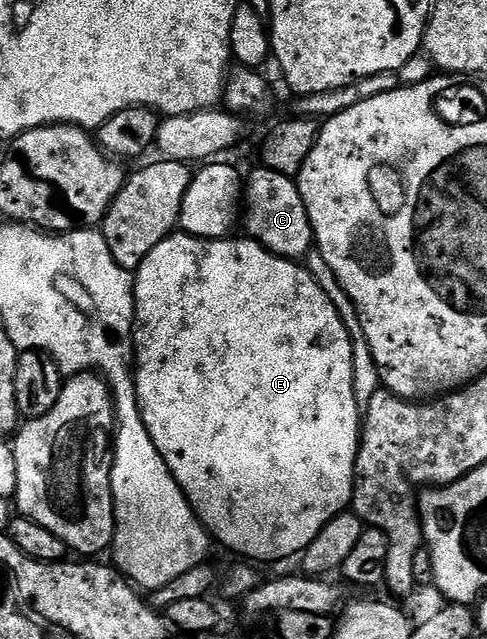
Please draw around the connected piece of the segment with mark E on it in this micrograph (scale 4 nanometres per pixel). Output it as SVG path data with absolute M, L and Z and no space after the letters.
M184 231L174 232L172 237L163 239L147 259L135 270L135 280L133 283L133 307L135 316L133 319L133 352L135 354L135 380L137 383L137 402L143 415L143 423L159 451L159 455L167 463L167 467L173 472L173 477L179 483L179 487L184 491L185 498L189 500L189 505L193 508L197 518L201 520L206 533L214 542L226 545L233 553L238 553L238 558L248 559L250 562L257 561L281 561L284 557L293 557L304 554L306 547L315 540L319 531L331 523L340 513L346 512L350 508L353 499L354 477L356 475L357 450L361 444L361 426L363 424L363 409L357 406L357 385L353 382L354 341L349 333L349 328L344 325L340 311L331 297L324 293L323 287L312 277L304 264L296 261L289 261L286 257L276 257L268 249L261 246L260 241L244 239L245 241L233 241L234 239L206 239L204 237L190 237Z

